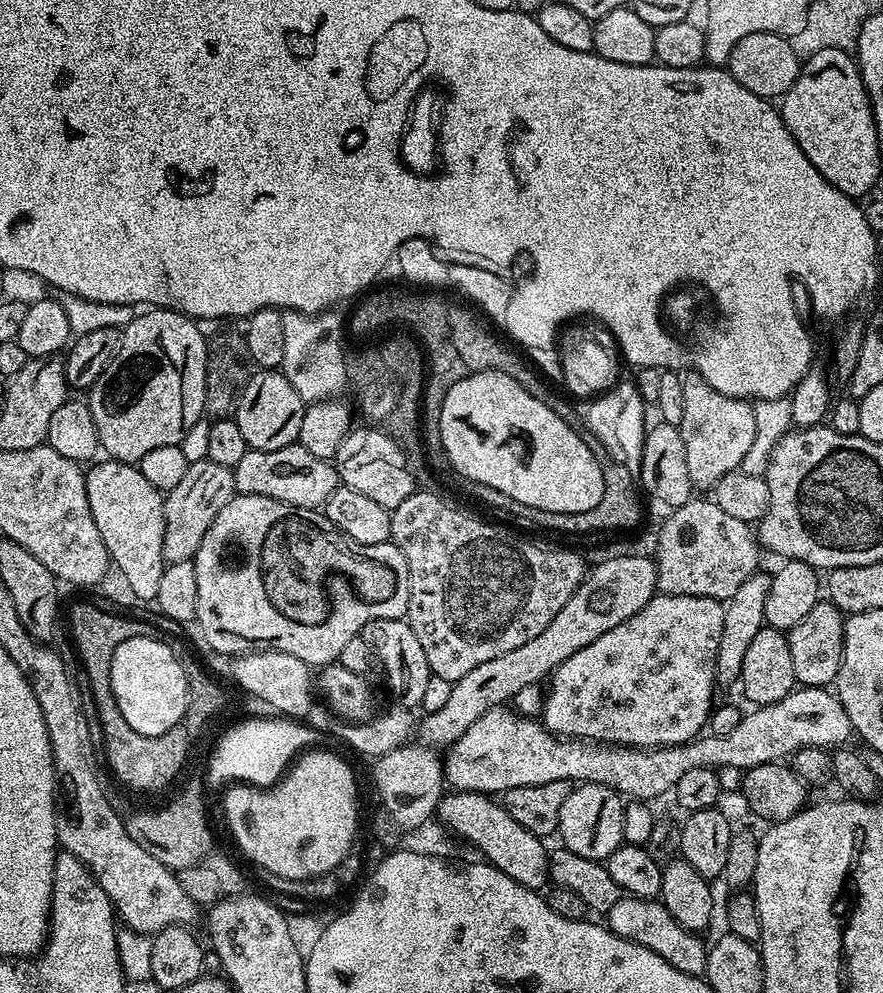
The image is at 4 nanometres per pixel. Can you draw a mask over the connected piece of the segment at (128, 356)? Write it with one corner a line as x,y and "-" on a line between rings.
149,307
122,328
118,354
114,354
110,366
106,366
98,382
86,392
86,403
98,430
101,449
111,459
136,464
150,454
150,450
158,450
158,446
180,445
182,438
186,438
186,430
205,415
208,345
199,327
201,325
193,317
185,316
183,312

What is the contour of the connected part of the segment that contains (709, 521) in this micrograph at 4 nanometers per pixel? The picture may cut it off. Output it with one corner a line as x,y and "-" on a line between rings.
712,498
690,499
667,514
654,551
656,587
663,595
713,596
727,602
761,567
757,533
748,522
726,514

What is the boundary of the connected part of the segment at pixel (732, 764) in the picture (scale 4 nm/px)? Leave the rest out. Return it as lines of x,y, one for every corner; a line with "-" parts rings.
800,686
778,702
762,704
748,711
752,712
745,711
728,736
704,734
686,744
642,749
609,746
583,738
561,738
549,732
539,719
521,715
508,706
492,708
447,749
442,760
444,779
457,792
485,794
503,794
518,786
570,780
604,784
633,801
652,802
663,792
671,793
682,774
694,767
747,770
787,761
803,748
835,750
847,745
848,739
854,736
842,702
835,691
827,687

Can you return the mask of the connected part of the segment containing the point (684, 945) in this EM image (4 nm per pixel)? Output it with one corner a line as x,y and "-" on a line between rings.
621,895
614,906
606,913
606,926
614,934
626,938
630,942
638,942
638,946
646,946
646,950
654,950
674,966
674,970
682,970
691,976
704,976
708,961
708,948
700,941
695,932
688,932
674,918
670,918
670,910
661,904
659,899
643,900
641,896

